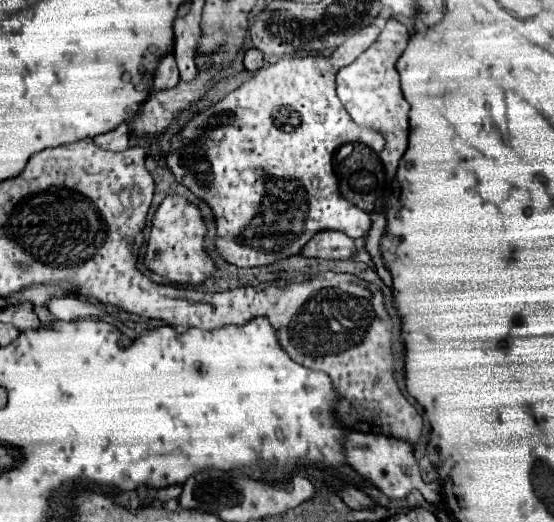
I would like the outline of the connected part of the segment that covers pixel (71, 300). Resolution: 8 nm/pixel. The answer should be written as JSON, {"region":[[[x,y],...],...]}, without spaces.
{"region":[[[55,296],[45,304],[45,308],[57,320],[77,320],[79,316],[83,318],[83,316],[101,316],[101,314],[105,314],[105,310],[101,306],[79,300],[75,296],[59,296],[59,298]]]}

